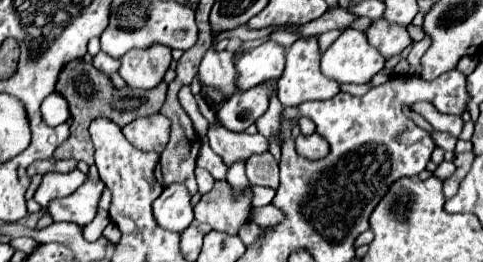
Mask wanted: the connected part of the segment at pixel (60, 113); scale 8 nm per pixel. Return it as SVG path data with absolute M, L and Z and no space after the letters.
M53 91L53 93L41 103L41 113L43 113L43 121L45 121L49 127L61 125L61 123L65 123L65 121L71 117L69 105L67 105L65 97L61 97L57 91Z

